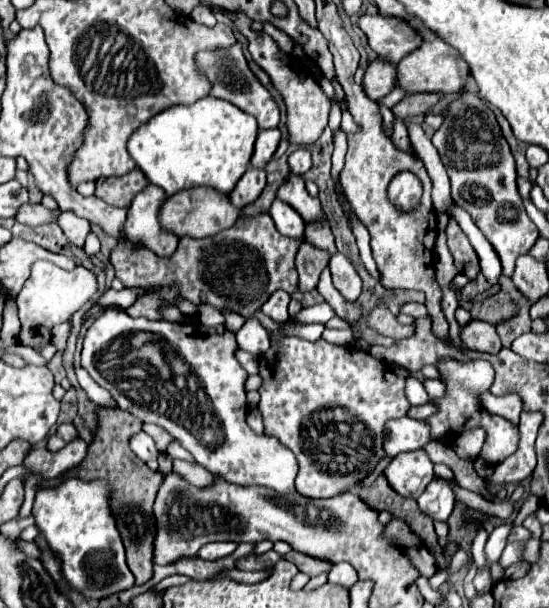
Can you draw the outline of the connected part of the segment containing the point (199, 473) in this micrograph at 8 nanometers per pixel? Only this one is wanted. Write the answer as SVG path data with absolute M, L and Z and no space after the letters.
M174 460L174 472L196 488L206 488L214 480L212 474L208 474L208 470L204 470L200 464L190 464L184 460Z

